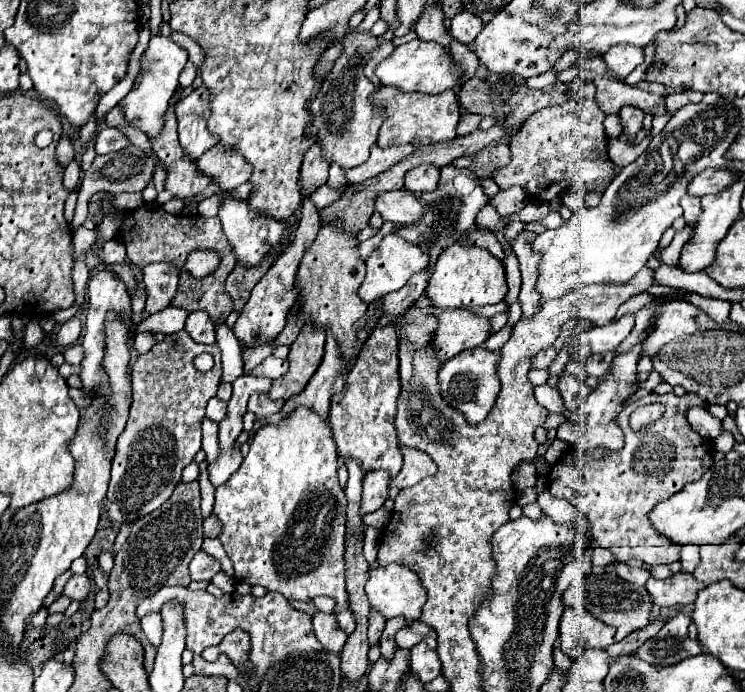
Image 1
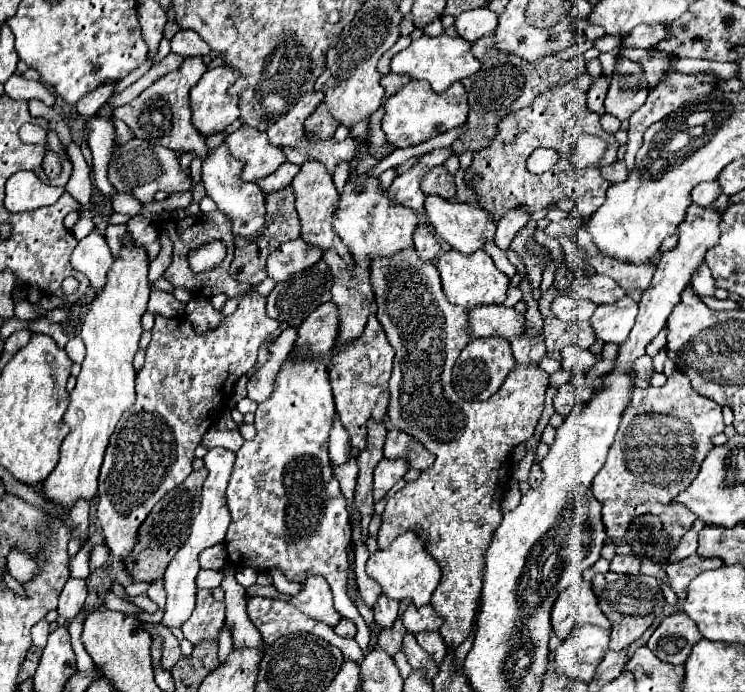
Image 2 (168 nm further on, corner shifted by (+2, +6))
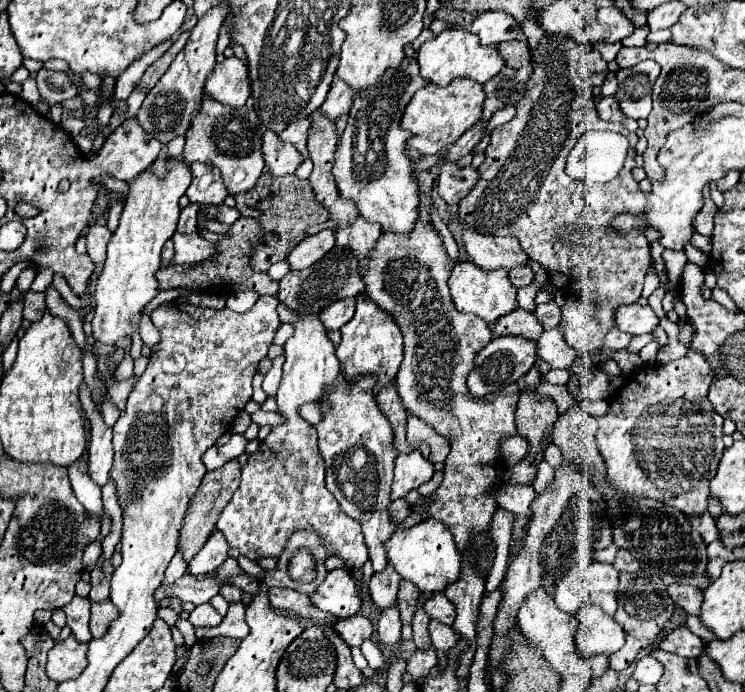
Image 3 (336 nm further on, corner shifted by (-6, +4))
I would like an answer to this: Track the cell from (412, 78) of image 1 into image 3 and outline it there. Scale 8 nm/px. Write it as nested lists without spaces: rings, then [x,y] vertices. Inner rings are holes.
[[[464,28],[444,30],[434,40],[424,42],[418,50],[416,60],[418,60],[418,66],[420,66],[422,78],[426,78],[428,82],[432,82],[436,86],[448,86],[454,78],[462,78],[462,76],[484,84],[486,80],[496,76],[504,66],[504,60],[498,54],[496,46],[482,46],[478,36],[474,36],[472,32],[468,32]]]

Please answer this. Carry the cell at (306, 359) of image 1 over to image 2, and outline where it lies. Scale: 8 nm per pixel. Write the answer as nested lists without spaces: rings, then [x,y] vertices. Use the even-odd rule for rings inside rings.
[[[326,302],[318,306],[298,328],[296,344],[302,348],[300,354],[330,354],[338,336],[338,306]]]

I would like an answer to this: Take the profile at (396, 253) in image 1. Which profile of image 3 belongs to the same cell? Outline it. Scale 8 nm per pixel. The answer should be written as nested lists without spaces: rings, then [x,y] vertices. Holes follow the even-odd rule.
[[[404,58],[400,68],[388,70],[378,86],[374,86],[366,94],[354,98],[354,104],[352,104],[350,114],[348,114],[348,126],[344,130],[344,136],[338,144],[338,148],[336,148],[334,176],[338,180],[338,192],[340,192],[342,200],[354,202],[356,208],[358,208],[358,214],[364,220],[378,222],[384,232],[408,234],[408,232],[414,230],[414,224],[418,220],[418,186],[412,180],[410,160],[404,154],[406,140],[410,138],[410,132],[400,128],[400,118],[402,118],[402,112],[404,112],[406,104],[414,96],[414,92],[418,88],[426,86],[426,84],[428,84],[428,80],[424,80],[420,76],[416,60]]]

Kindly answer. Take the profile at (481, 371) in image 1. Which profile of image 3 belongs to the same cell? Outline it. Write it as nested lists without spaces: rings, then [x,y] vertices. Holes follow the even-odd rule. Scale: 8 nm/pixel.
[[[500,336],[490,340],[474,358],[474,368],[468,374],[468,390],[476,398],[484,398],[488,394],[500,392],[504,386],[518,382],[536,362],[536,344],[526,338],[516,336]]]

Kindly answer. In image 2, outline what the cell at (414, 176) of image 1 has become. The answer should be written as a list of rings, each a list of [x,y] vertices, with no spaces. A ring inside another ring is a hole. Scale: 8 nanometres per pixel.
[[[438,166],[438,170],[430,170],[430,174],[426,174],[426,178],[422,178],[422,190],[426,194],[442,196],[446,200],[454,200],[456,198],[454,178],[446,172],[444,166]]]

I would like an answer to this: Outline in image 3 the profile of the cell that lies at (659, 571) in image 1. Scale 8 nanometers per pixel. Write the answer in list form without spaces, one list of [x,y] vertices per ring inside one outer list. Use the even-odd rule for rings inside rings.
[[[706,512],[702,516],[688,516],[688,520],[700,532],[704,544],[710,544],[714,540],[718,540],[718,530],[716,530],[716,520]]]

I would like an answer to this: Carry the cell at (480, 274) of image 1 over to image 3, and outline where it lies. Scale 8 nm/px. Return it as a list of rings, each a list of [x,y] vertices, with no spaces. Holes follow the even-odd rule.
[[[470,260],[458,262],[454,266],[454,270],[452,270],[452,274],[450,274],[448,286],[450,286],[450,294],[452,294],[452,300],[454,300],[458,312],[476,314],[482,320],[486,320],[488,324],[494,322],[496,318],[500,318],[500,316],[504,316],[504,314],[508,314],[508,312],[518,308],[516,288],[508,280],[508,272],[502,270],[502,268],[486,272],[486,270],[478,268],[476,264],[472,264]]]

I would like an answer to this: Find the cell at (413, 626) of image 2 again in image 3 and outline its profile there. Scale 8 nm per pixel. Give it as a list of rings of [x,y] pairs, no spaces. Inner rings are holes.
[[[434,594],[432,598],[428,598],[424,608],[426,608],[426,614],[430,616],[430,620],[438,620],[438,622],[442,622],[446,626],[454,624],[456,608],[444,594]]]

